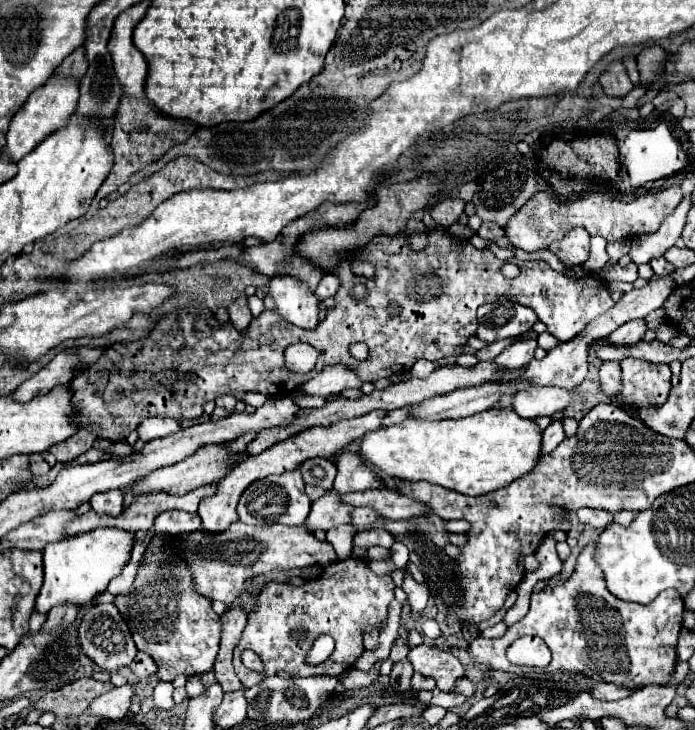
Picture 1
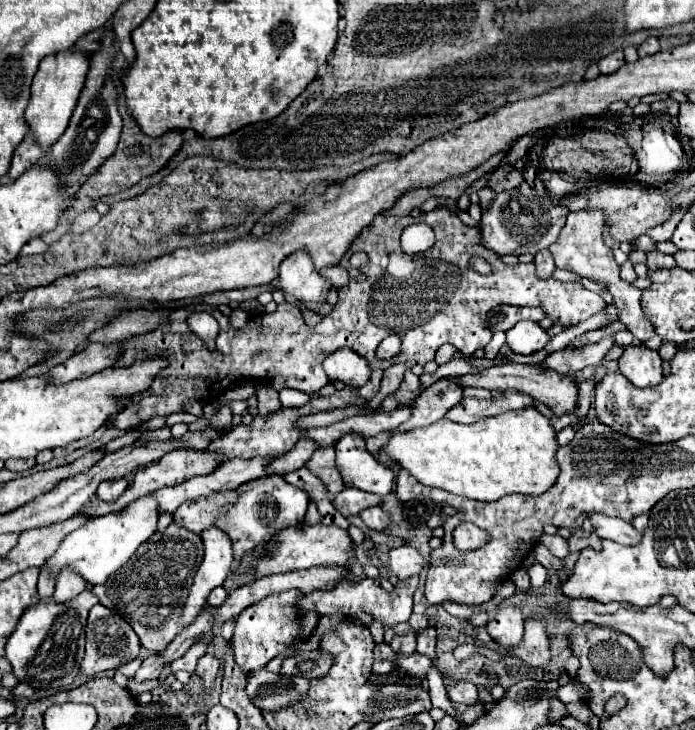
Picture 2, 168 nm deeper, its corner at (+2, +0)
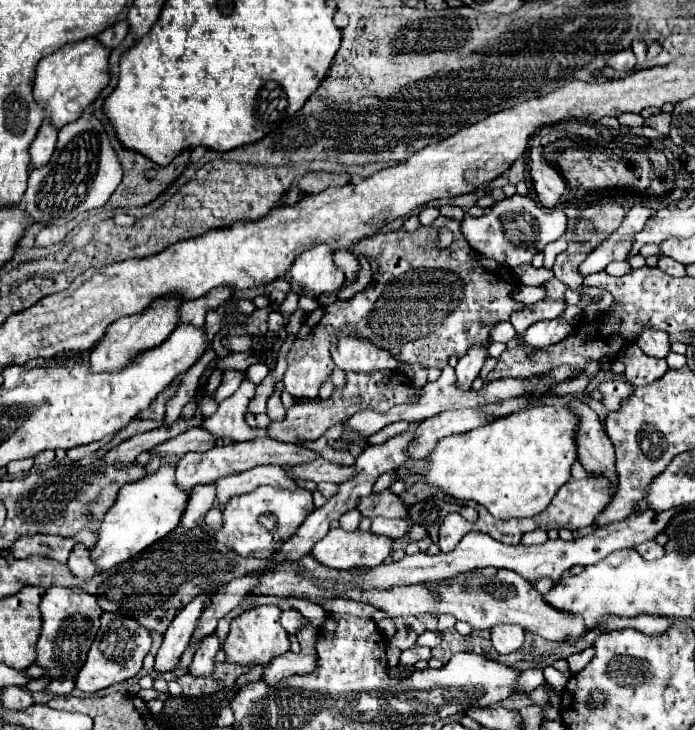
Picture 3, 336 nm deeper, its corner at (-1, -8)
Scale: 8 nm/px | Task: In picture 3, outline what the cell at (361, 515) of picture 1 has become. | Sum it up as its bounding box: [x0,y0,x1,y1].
[370,518,408,538]

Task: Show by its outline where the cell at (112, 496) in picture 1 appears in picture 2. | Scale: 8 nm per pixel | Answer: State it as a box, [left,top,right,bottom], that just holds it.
[97,478,129,502]

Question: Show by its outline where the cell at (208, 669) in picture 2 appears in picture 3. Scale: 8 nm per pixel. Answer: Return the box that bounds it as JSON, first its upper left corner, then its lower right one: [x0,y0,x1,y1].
[188,634,220,678]

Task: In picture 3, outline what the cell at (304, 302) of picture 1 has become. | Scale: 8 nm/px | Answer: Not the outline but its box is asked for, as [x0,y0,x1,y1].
[290,244,346,296]

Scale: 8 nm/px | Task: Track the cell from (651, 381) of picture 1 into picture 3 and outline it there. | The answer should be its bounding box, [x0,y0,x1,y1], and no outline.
[620,344,668,386]

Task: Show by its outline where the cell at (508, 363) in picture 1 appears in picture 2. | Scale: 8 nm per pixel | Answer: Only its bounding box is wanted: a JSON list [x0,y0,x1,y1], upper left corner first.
[507,320,547,354]

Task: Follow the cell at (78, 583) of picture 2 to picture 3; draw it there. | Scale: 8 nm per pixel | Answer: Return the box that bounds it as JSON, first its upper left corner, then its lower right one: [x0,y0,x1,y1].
[68,548,96,582]

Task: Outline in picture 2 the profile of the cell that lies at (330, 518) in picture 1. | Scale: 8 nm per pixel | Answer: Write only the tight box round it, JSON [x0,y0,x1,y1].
[335,486,383,516]

